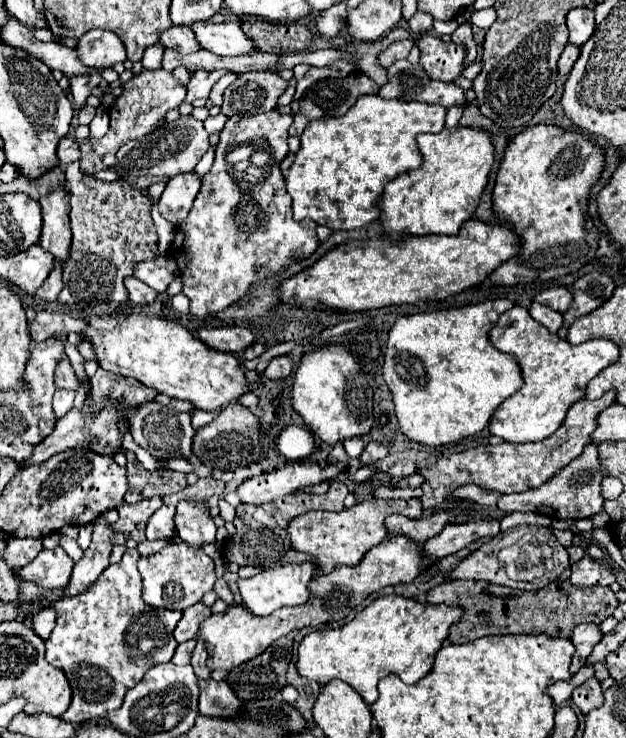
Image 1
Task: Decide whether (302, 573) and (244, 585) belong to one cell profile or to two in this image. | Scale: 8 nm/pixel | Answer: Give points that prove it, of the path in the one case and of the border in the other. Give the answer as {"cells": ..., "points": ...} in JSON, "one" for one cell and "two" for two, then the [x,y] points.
{"cells":"one","points":[[274,587]]}

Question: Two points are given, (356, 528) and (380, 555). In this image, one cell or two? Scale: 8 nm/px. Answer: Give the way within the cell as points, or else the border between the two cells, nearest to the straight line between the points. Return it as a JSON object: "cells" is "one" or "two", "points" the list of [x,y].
{"cells":"two","points":[[322,573],[332,572],[340,565],[356,566],[367,555],[367,552],[371,551],[371,548],[382,544],[388,538],[388,535]]}

